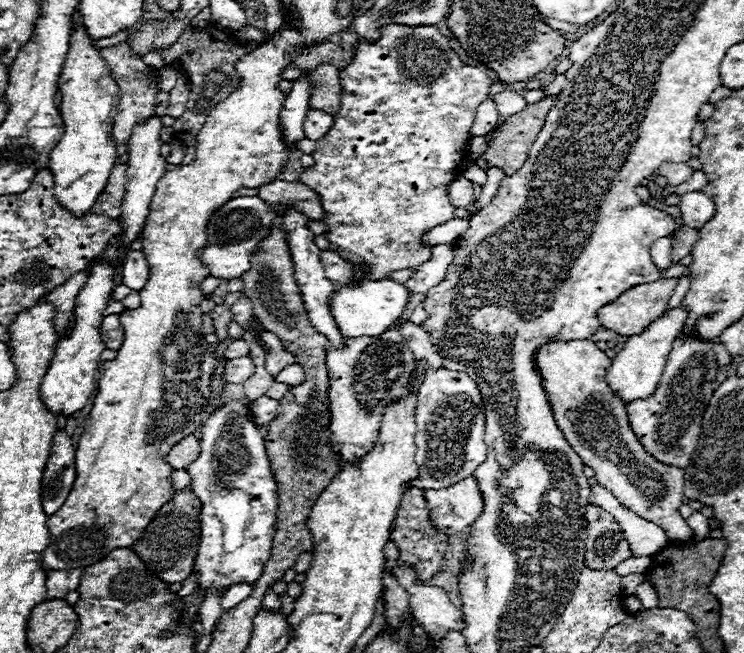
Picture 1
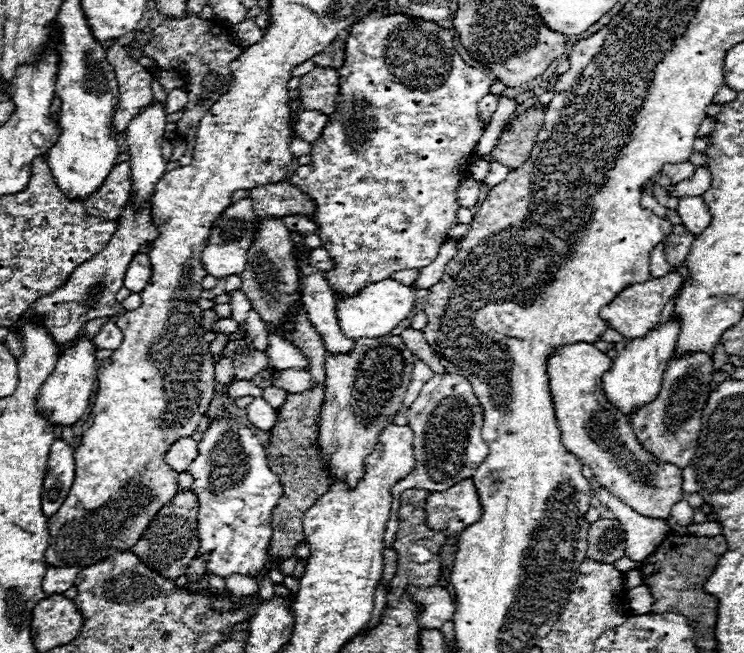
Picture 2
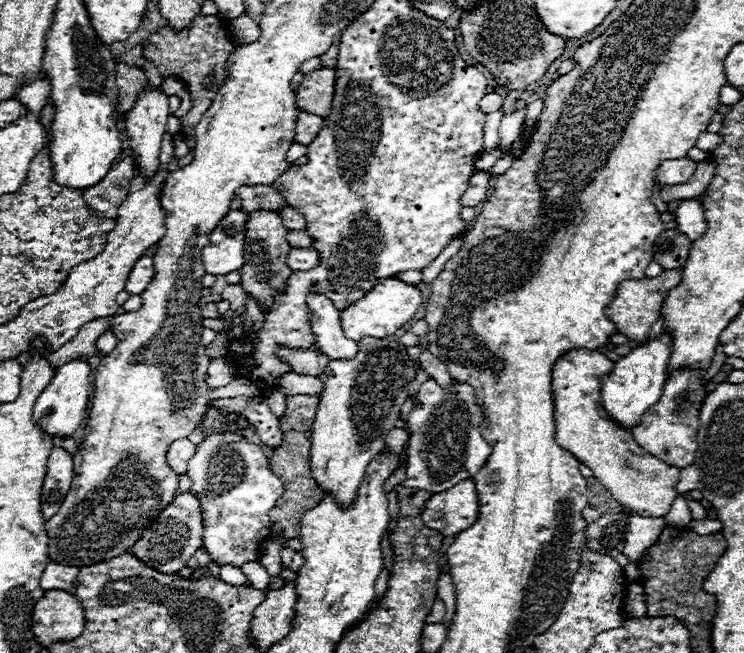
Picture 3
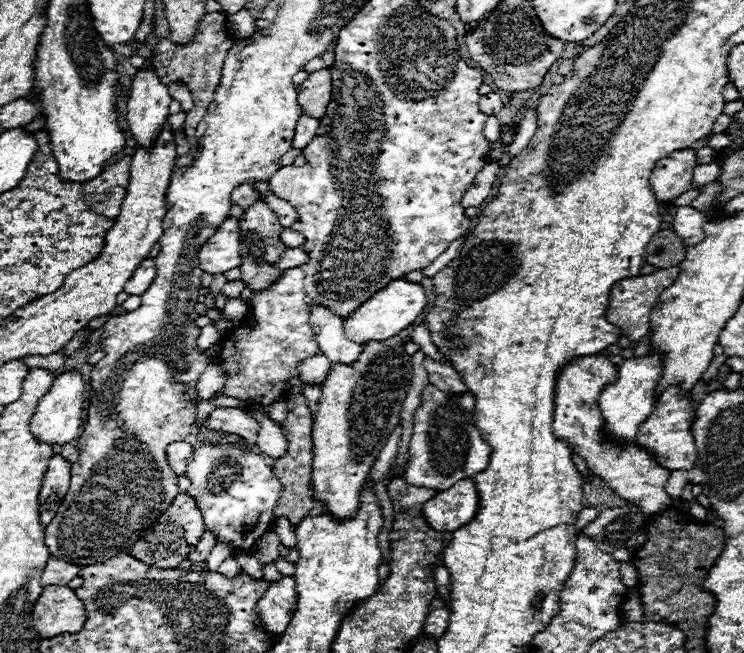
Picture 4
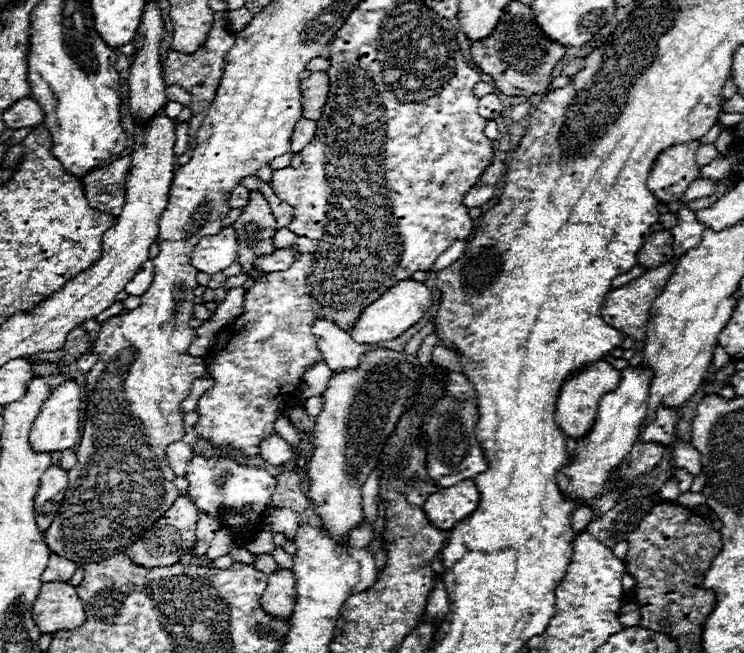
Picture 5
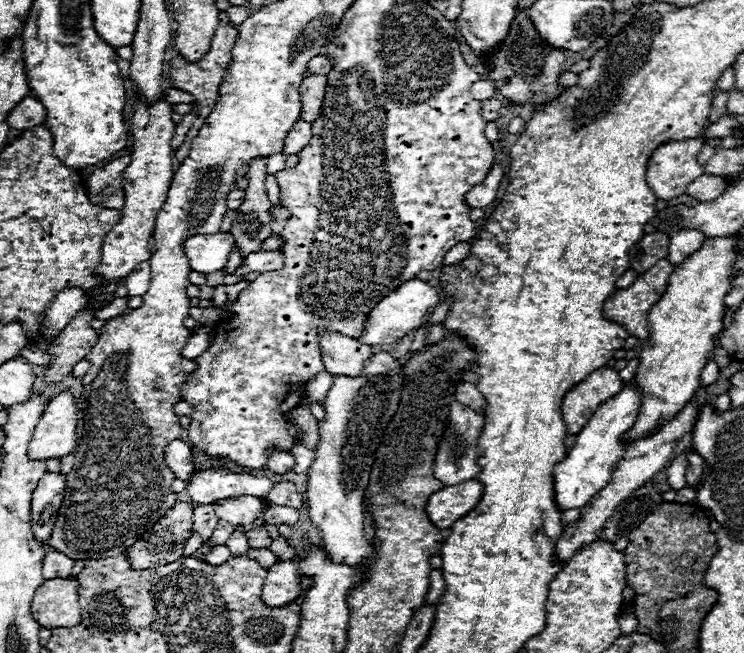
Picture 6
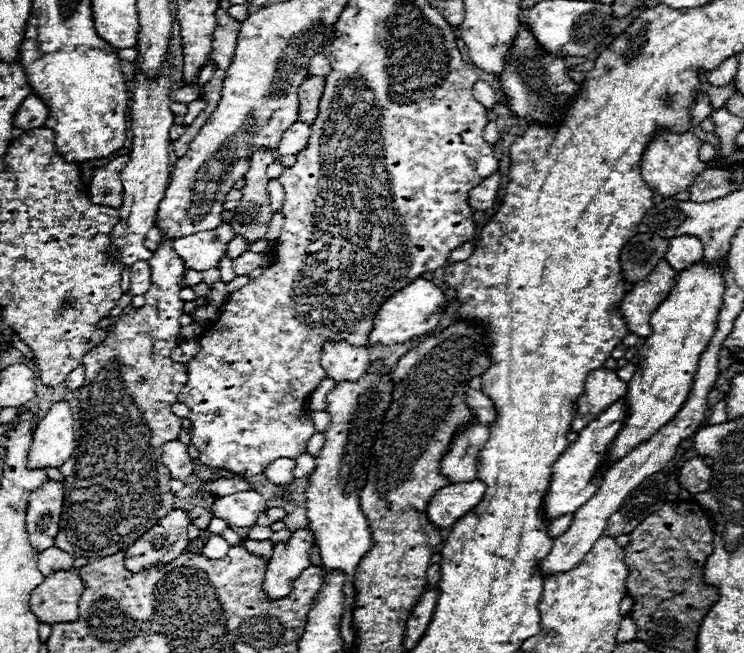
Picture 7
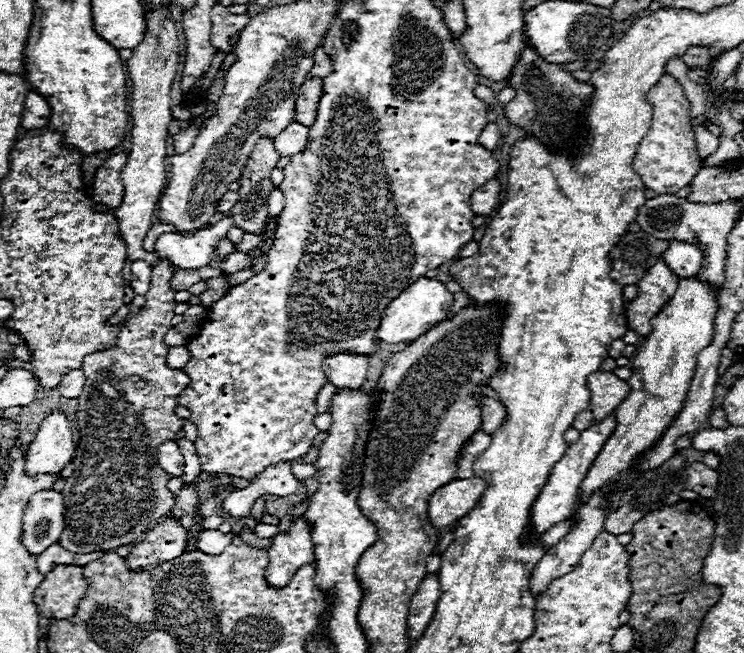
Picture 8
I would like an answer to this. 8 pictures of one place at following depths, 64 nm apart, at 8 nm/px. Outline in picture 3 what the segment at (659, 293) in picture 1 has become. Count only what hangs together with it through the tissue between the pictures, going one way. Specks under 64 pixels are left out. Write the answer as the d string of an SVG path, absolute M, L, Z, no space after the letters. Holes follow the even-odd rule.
M666 270L664 274L656 276L656 278L644 278L644 280L626 280L624 284L620 284L614 300L604 308L606 318L616 326L616 330L620 334L624 334L630 340L646 340L652 324L660 318L660 308L664 298L668 296L670 288L676 288L682 280L680 270Z

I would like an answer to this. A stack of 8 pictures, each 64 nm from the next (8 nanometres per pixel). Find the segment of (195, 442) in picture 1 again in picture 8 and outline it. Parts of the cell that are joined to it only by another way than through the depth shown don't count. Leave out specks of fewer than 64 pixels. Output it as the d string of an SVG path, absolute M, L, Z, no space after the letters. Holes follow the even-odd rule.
M174 440L160 444L158 462L170 476L182 476L184 474L184 456L182 456L182 452Z

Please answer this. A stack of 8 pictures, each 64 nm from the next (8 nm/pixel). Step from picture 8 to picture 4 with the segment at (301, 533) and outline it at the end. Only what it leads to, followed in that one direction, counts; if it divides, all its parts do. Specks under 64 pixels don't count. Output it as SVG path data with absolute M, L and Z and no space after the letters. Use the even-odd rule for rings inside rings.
M284 576L280 582L270 584L264 598L258 602L256 612L260 614L262 626L270 634L284 634L292 620L296 608L296 588L294 578Z

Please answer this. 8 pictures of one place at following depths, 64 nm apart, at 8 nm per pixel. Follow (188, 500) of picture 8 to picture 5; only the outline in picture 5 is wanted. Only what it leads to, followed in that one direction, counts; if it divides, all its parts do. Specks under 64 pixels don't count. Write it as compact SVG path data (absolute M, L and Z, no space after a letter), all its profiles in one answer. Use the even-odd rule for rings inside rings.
M198 514L200 520L198 520L198 528L196 528L196 546L194 546L194 556L202 556L206 554L216 530L218 530L218 524L214 518L210 518L208 514Z

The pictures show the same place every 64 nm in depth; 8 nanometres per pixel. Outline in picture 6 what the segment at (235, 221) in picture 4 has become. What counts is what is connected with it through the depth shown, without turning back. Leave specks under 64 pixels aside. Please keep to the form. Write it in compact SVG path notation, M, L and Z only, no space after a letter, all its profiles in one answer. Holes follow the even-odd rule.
M230 232L200 234L188 238L184 244L192 270L204 274L222 270L228 264L232 248L234 248L234 236Z

